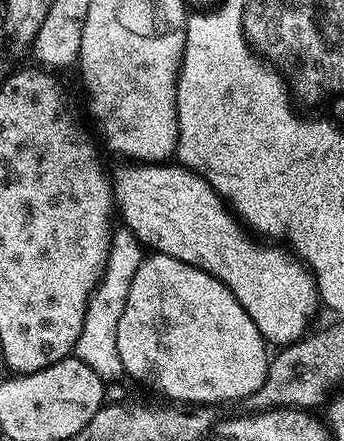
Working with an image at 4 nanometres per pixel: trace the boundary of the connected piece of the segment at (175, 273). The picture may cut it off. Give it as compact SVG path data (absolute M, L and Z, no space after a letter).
M148 254L130 282L130 294L126 294L126 306L118 318L118 358L122 358L125 377L133 376L157 388L172 399L169 401L213 406L227 400L247 401L260 389L266 382L270 348L250 314L222 281L178 258Z

